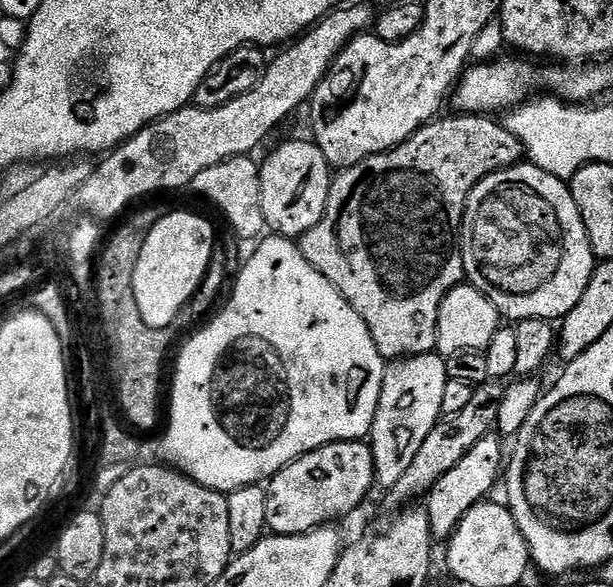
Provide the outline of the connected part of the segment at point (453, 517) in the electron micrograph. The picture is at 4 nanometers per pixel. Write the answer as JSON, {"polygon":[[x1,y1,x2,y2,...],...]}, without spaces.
{"polygon":[[490,433,483,437,483,441,475,441,471,445,471,450,461,458,455,465,455,469,450,469,435,481,435,485,430,489,427,498,424,500,423,509,429,518,431,533,434,540,445,541,450,535,455,533,459,521,476,503,482,502,485,495,493,486,498,486,503,475,503,464,507,459,507,447,503,444,502,436,497,433]]}

